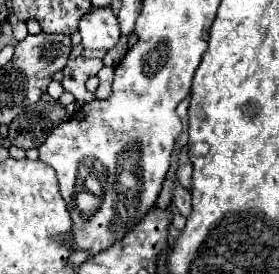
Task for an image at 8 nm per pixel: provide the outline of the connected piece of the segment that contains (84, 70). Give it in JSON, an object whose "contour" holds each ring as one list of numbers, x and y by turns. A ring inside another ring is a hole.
{"contour":[[78,56,78,58,70,58,66,68,62,70,64,72,64,80,62,80,62,86,64,90,68,90,70,94,76,96,76,102,82,106,82,104,88,104,94,100,94,94,86,90,86,80,90,76,96,76,100,70,102,70,104,62,100,58,86,58,86,56]]}

